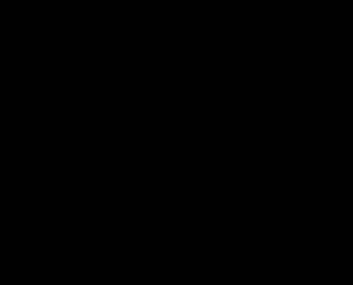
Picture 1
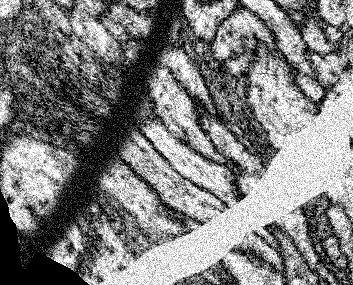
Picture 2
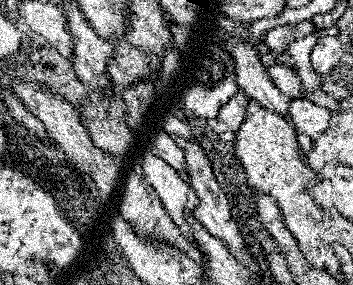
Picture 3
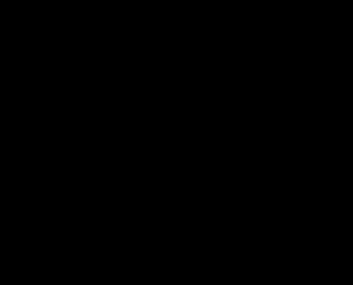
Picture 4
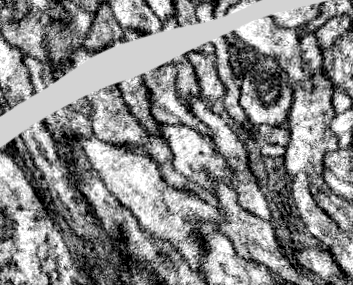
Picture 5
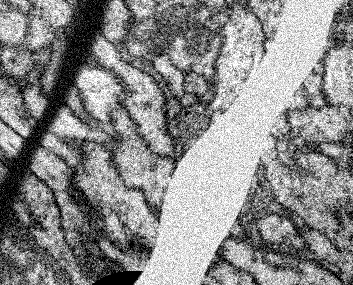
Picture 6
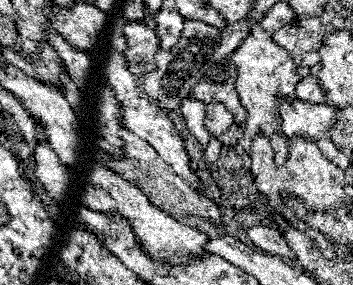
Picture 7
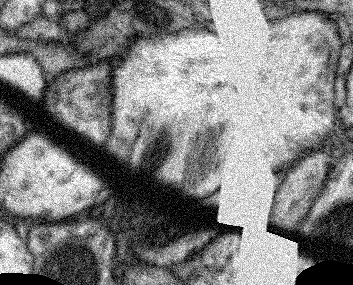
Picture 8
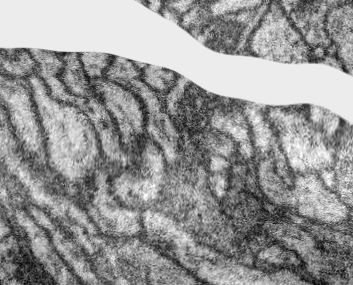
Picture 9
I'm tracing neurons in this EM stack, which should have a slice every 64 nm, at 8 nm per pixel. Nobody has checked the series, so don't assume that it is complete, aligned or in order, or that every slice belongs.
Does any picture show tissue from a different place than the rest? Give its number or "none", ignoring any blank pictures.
8

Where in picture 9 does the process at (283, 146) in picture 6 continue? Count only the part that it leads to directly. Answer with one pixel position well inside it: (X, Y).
(275, 43)

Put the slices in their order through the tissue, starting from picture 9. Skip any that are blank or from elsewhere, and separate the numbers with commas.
9, 7, 6, 5, 3, 2

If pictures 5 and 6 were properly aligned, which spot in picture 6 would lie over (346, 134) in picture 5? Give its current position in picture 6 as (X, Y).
(316, 98)

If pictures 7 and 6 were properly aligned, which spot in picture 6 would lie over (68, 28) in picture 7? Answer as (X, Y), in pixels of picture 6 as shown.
(65, 12)

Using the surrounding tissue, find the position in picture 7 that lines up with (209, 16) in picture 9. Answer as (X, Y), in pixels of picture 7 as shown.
(175, 27)

